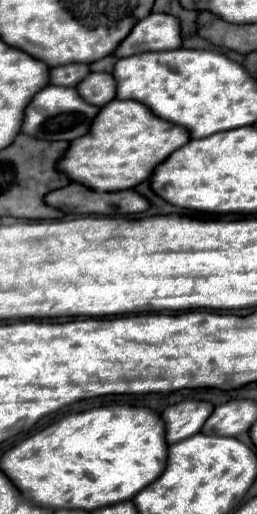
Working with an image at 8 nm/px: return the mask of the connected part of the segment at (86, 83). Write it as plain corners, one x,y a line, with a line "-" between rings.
89,73
77,85
77,91
87,103
103,107
115,99
115,79
109,73

